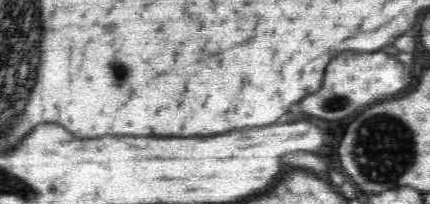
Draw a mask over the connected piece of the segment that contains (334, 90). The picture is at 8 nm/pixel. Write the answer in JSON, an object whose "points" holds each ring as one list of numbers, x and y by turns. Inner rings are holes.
{"points":[[343,52,337,58,331,60,329,68,325,70,323,86,317,94,307,94,298,102,296,110,305,110,311,116,323,118,323,120,339,120,345,116,351,116,363,106,369,106,385,96,397,94,405,90,411,84,411,74,405,72,405,66,391,58,385,52,355,52,351,58,351,52]]}

